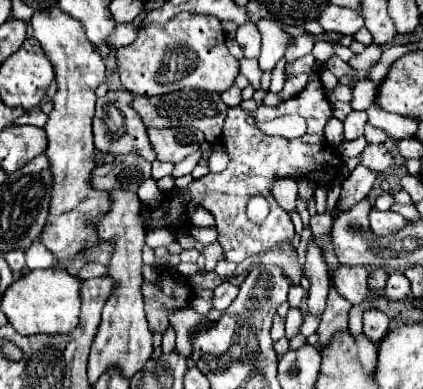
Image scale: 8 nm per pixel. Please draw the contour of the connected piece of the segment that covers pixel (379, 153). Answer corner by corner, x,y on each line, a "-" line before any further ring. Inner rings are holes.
366,145
366,149
362,151
362,165
384,173
394,165
394,157
382,145
380,147
378,145

